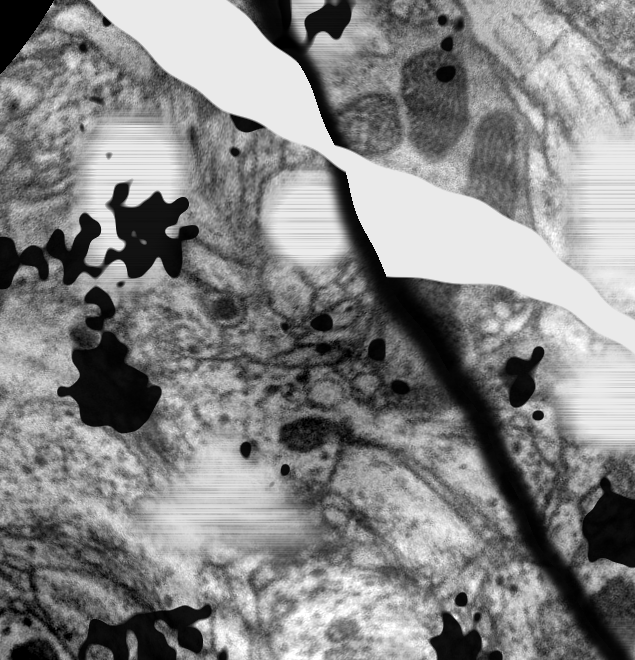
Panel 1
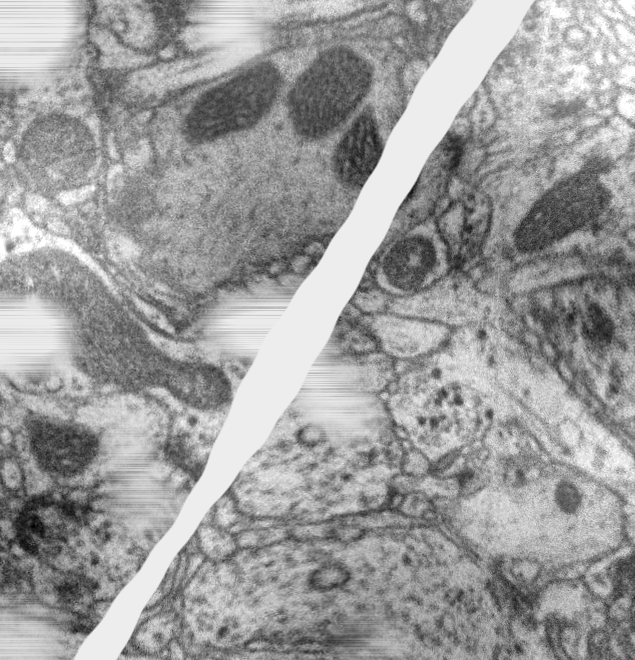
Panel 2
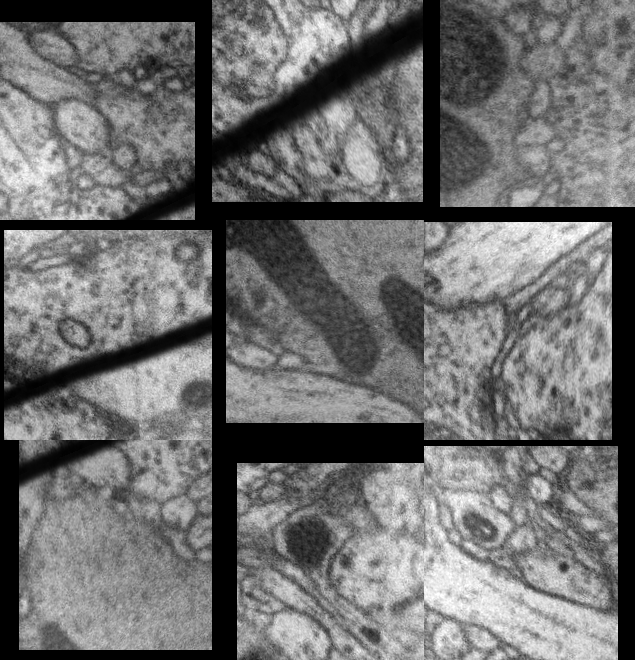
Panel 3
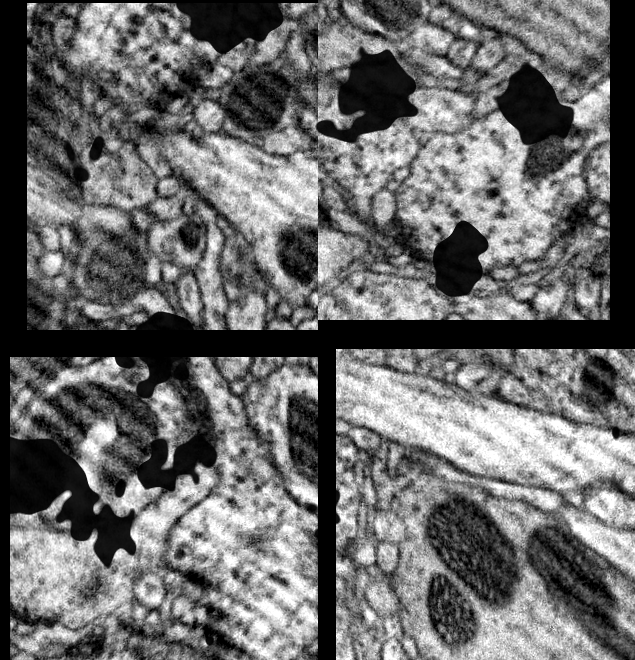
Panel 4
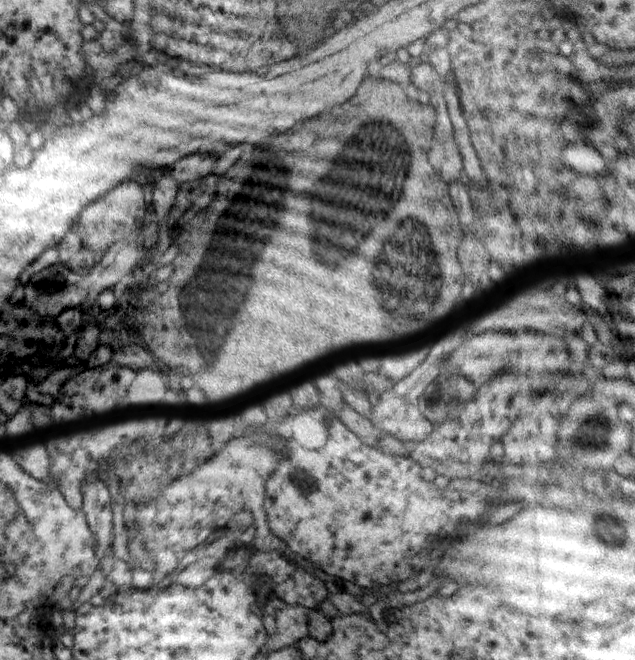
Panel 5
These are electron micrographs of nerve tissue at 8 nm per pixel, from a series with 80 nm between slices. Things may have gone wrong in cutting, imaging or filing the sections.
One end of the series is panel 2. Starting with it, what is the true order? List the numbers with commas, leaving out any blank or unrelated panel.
2, 4, 1, 5, 3

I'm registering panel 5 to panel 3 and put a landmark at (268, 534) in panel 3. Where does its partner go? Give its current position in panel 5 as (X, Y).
(416, 409)

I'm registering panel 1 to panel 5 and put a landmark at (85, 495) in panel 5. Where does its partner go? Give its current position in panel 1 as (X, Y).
(509, 548)

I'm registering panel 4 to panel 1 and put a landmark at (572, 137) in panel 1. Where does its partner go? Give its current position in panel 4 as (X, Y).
(628, 500)

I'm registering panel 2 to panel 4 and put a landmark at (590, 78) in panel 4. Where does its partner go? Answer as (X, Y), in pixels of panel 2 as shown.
(160, 322)

